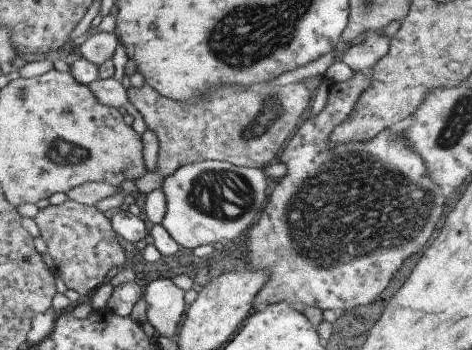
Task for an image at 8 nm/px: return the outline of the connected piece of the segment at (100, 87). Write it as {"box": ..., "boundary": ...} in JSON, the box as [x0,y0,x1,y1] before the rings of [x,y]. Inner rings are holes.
{"box":[89,79,147,135],"boundary":[[[105,79],[105,81],[95,81],[89,85],[89,89],[95,93],[95,97],[103,103],[103,105],[111,105],[111,107],[123,107],[127,111],[127,115],[133,117],[133,129],[139,133],[139,135],[145,135],[147,133],[147,127],[145,127],[145,121],[143,117],[137,113],[137,109],[131,105],[129,97],[127,97],[127,89],[123,87],[121,81],[117,79]]]}

